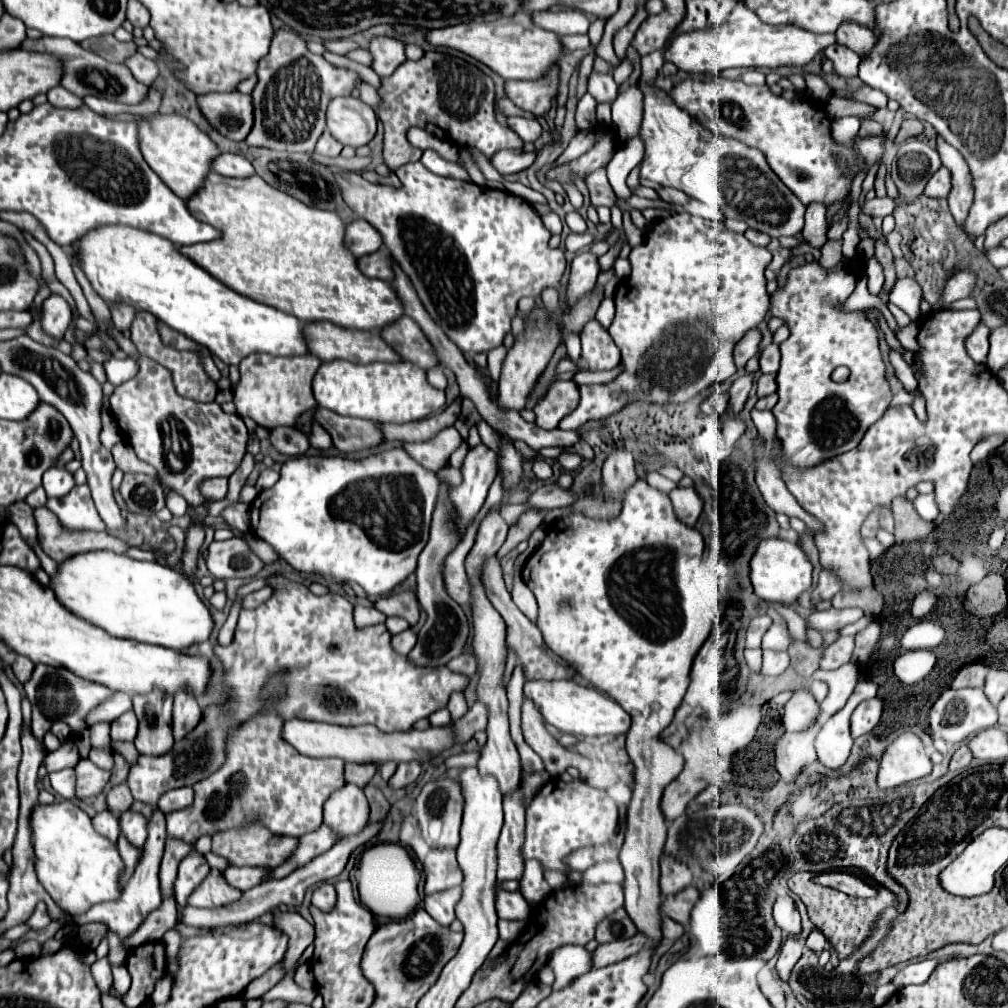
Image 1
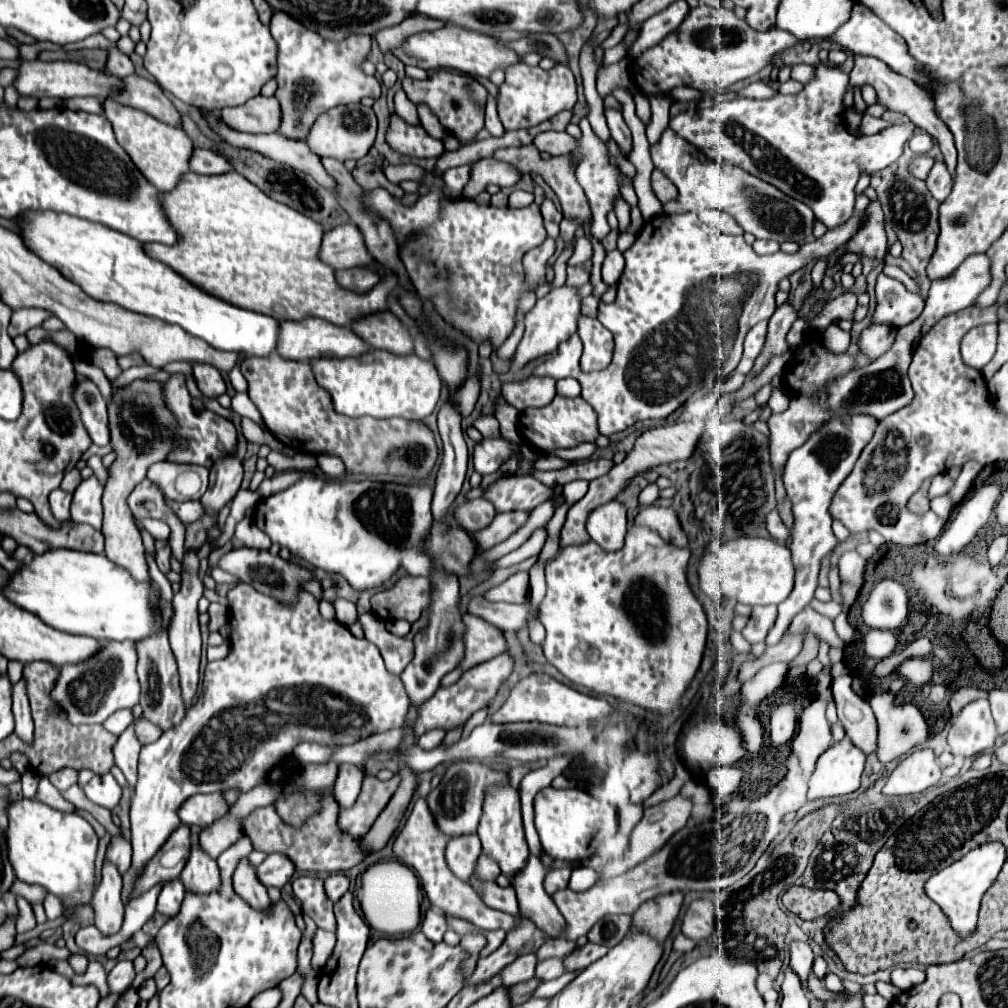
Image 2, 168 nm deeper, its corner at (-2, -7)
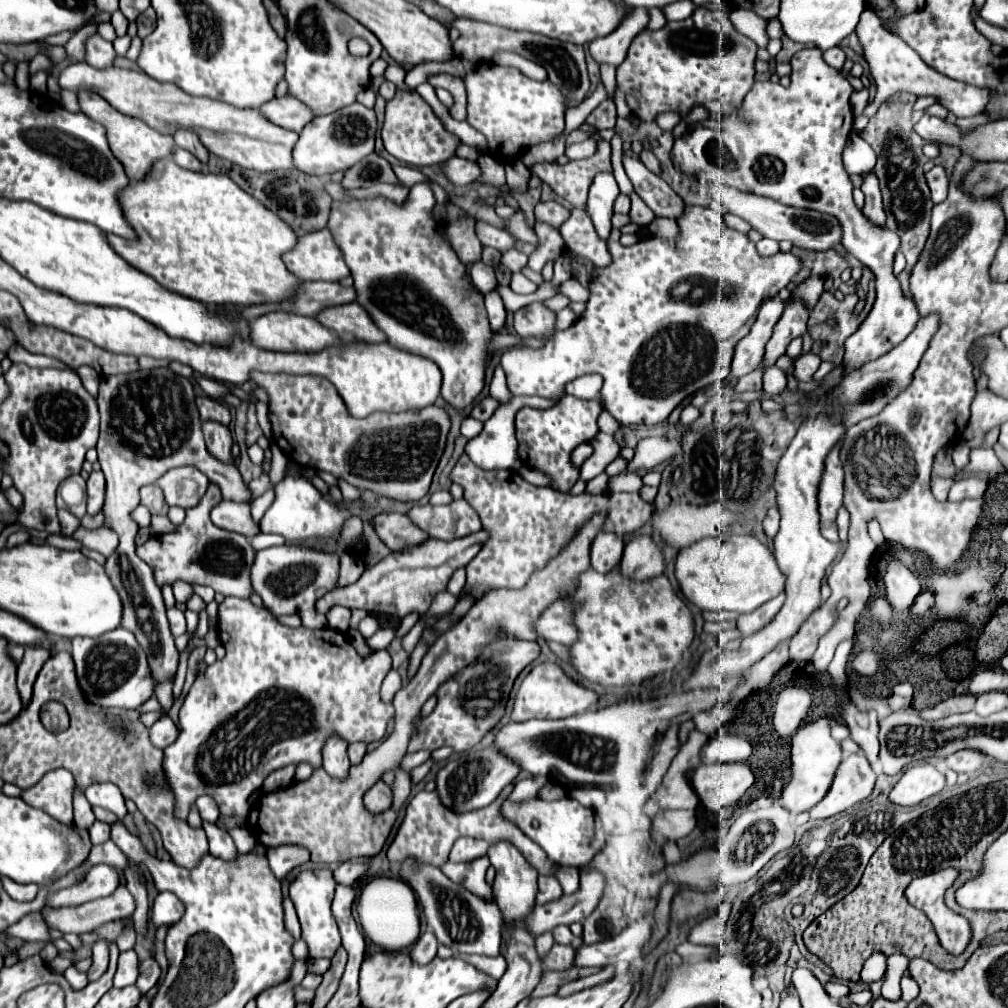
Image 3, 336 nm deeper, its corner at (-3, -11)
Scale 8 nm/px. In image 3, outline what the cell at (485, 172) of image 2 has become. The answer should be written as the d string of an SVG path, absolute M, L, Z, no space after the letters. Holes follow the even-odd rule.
M452 157L448 161L442 163L442 173L446 175L446 179L456 185L456 187L466 187L470 183L474 183L480 175L480 167L474 161L466 161L460 157Z

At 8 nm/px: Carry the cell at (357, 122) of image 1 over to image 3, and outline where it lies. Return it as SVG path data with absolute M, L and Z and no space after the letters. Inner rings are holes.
M352 103L344 109L338 109L336 113L312 119L300 131L300 139L296 141L292 151L292 167L308 175L332 175L336 171L346 171L374 151L374 137L376 137L374 109L368 109L360 103Z

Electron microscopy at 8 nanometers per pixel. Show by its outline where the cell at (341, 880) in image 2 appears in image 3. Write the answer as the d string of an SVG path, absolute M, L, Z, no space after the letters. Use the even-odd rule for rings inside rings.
M344 861L334 869L334 879L336 883L344 883L344 885L354 885L354 881L358 881L368 869L368 863L362 861Z

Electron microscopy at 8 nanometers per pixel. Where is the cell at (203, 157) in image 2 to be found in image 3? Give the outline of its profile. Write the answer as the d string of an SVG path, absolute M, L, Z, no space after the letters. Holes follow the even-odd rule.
M180 147L174 149L172 159L174 159L174 163L178 163L180 167L190 169L190 171L202 171L204 169L204 165L200 165L200 161L196 161L196 157L192 157L192 153L188 153L188 151L180 149Z

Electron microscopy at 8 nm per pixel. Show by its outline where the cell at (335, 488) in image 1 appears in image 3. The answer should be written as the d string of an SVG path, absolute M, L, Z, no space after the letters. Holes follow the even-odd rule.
M284 477L274 489L276 489L276 499L260 519L262 533L276 533L276 535L282 535L286 541L332 537L340 543L340 551L344 551L340 531L342 531L344 519L352 515L350 509L328 503L324 495L306 477Z

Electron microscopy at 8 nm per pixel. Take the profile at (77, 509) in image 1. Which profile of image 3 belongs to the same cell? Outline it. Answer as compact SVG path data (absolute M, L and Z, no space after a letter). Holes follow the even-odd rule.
M92 471L88 479L88 515L96 515L104 505L106 481L102 471Z

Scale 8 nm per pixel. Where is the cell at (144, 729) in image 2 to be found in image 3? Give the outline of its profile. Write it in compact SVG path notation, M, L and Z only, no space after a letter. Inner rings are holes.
M164 715L162 719L158 719L152 727L150 727L150 741L158 747L158 749L166 749L168 745L172 745L178 739L178 727L174 725L174 721Z

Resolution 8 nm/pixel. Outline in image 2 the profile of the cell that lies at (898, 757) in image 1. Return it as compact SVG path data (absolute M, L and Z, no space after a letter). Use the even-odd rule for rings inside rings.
M917 749L895 767L889 775L883 793L885 795L911 795L937 785L941 779L941 767L931 749Z

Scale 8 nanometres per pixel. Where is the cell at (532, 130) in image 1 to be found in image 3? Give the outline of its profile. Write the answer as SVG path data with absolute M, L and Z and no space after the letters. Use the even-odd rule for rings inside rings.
M586 139L582 143L574 143L566 149L566 155L570 159L586 159L586 157L592 157L596 153L596 145L598 141L596 139Z

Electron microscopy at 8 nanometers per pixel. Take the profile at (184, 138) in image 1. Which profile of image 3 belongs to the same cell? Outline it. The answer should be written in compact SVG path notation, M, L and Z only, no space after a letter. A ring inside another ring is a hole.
M78 91L78 105L80 105L80 111L82 111L86 117L90 117L92 121L104 125L108 145L110 145L114 157L124 165L124 171L126 171L126 175L128 175L128 179L130 179L132 183L142 181L154 161L164 159L164 157L172 157L172 149L174 149L174 139L172 139L172 137L158 133L156 129L148 127L148 125L146 125L144 121L140 121L140 119L122 115L120 111L112 109L104 99L100 99L100 95L88 93L88 91Z

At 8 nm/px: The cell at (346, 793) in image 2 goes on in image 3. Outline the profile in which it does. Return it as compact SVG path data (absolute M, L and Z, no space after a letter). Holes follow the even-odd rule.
M338 735L328 737L328 741L324 743L322 767L328 771L328 775L332 775L332 777L346 777L348 775L350 761L346 755L346 747L348 747L348 743Z

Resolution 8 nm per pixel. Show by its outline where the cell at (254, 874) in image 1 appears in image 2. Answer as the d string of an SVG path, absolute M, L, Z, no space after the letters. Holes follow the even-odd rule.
M267 857L259 867L257 867L257 879L265 887L277 887L281 889L291 877L295 869L291 869L291 861L287 857Z

